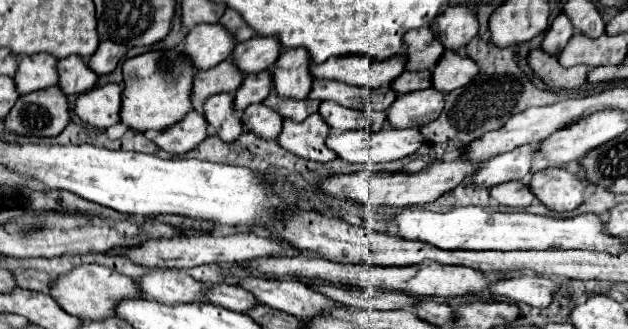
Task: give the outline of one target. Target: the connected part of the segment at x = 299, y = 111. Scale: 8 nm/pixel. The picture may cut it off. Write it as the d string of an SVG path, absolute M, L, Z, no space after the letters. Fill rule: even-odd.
M269 94L267 100L263 100L263 104L273 108L283 118L291 118L295 122L301 122L309 114L317 112L321 102L319 100L309 100L309 98L305 98L305 100L287 100L287 98L279 98L277 94Z

